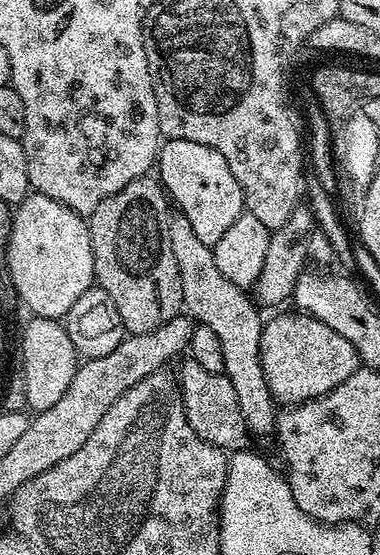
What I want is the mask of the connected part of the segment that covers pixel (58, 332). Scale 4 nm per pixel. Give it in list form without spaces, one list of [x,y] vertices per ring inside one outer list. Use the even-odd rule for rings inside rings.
[[[34,317],[29,321],[33,322],[27,323],[25,331],[19,335],[19,350],[21,354],[25,353],[25,367],[21,374],[25,377],[23,389],[28,409],[38,412],[51,408],[62,399],[63,392],[67,391],[67,386],[76,374],[79,362],[73,355],[71,336],[67,336],[64,325],[58,319]]]

